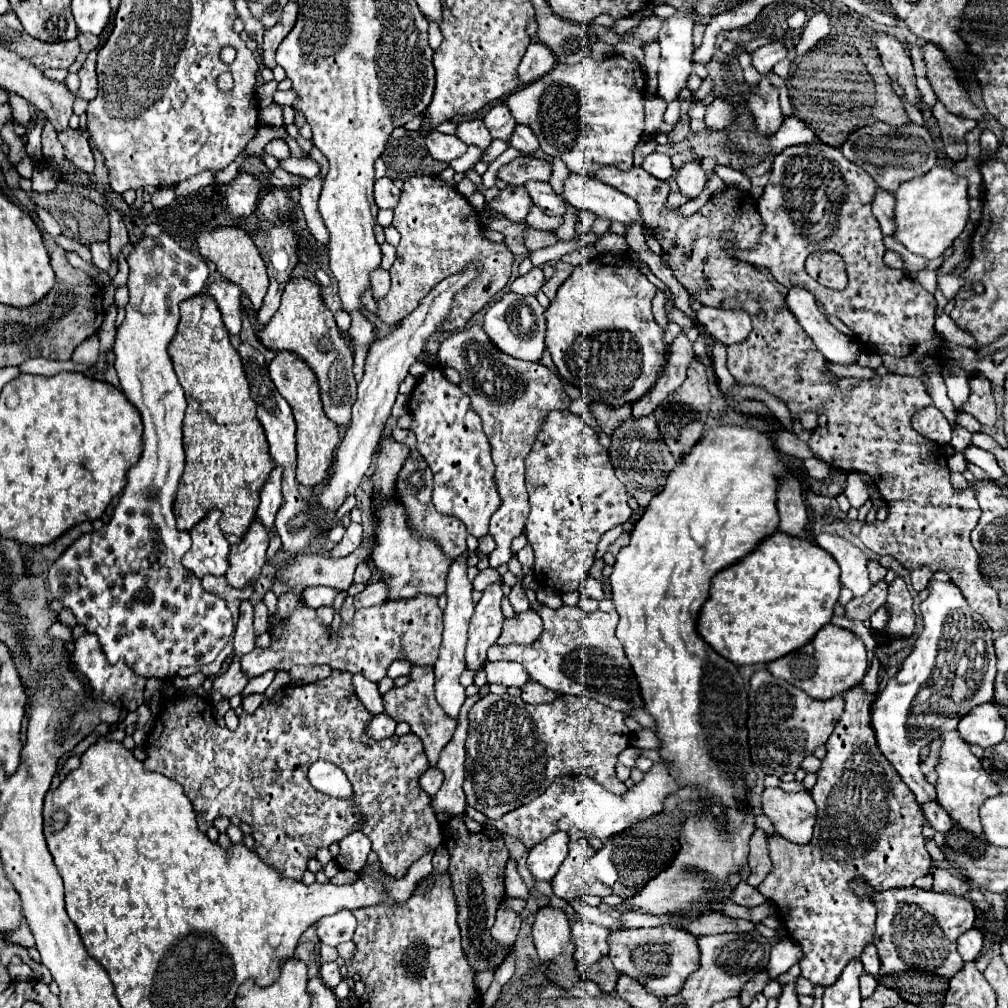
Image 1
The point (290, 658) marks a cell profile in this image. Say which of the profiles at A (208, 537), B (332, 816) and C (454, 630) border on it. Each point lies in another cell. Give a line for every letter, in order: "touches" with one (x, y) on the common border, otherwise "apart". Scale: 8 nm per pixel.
A: apart
B: touches (343, 670)
C: touches (442, 638)

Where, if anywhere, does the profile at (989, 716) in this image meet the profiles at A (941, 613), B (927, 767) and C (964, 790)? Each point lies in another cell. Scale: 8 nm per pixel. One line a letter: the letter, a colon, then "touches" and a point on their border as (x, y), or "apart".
A: touches (968, 711)
B: apart
C: touches (962, 738)

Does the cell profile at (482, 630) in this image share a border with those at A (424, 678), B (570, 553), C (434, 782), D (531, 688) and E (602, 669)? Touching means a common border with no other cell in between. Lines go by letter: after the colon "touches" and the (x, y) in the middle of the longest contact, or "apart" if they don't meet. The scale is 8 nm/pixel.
A: apart
B: apart
C: apart
D: apart
E: touches (488, 649)

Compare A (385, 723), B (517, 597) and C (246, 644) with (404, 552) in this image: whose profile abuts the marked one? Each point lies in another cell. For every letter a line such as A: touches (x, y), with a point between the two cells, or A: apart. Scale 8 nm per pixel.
A: apart
B: apart
C: apart

